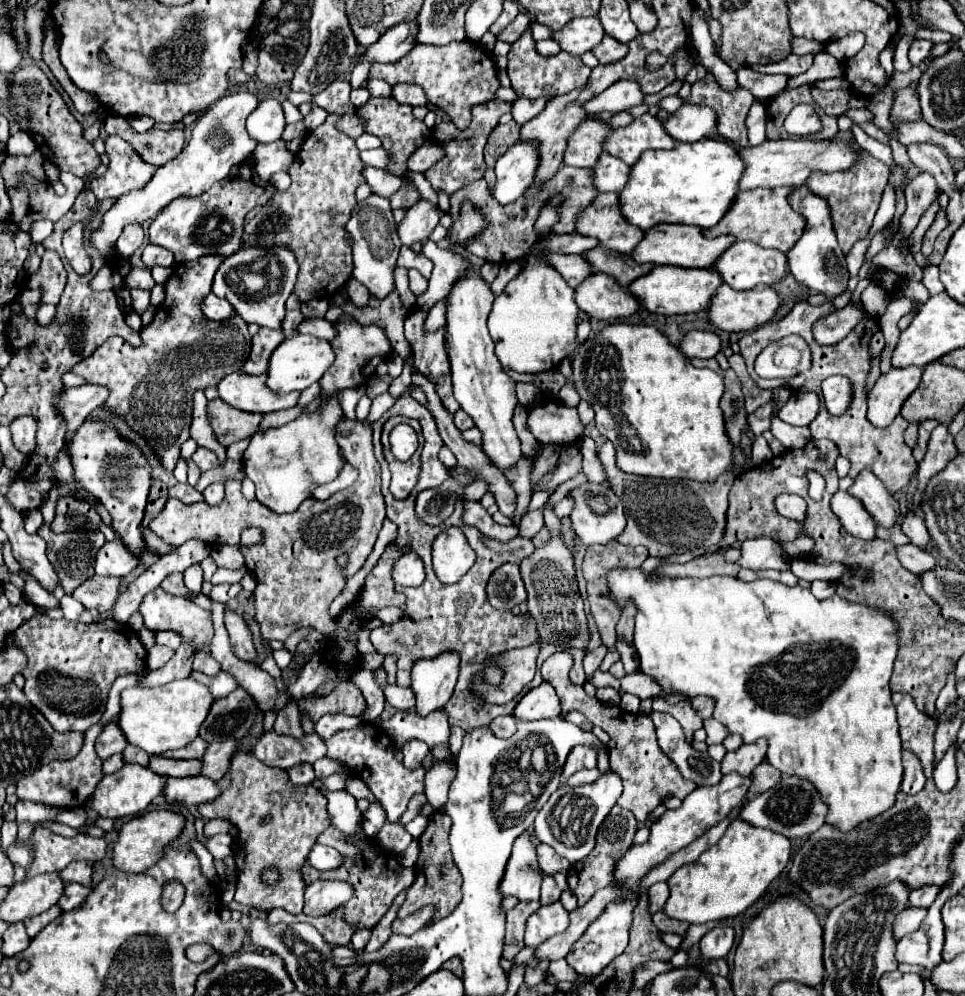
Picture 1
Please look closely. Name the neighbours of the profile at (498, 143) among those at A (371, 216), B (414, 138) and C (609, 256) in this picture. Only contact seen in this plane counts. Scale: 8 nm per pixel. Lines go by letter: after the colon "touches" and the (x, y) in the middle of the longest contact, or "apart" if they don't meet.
A: apart
B: apart
C: apart

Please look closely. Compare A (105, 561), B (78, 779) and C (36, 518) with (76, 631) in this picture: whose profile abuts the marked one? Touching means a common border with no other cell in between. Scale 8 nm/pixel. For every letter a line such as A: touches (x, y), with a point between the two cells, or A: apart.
A: apart
B: touches (90, 727)
C: apart

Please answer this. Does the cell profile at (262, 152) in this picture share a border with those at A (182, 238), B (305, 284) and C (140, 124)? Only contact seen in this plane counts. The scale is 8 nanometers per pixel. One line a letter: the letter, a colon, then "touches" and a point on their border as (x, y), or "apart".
A: touches (259, 176)
B: touches (291, 162)
C: apart

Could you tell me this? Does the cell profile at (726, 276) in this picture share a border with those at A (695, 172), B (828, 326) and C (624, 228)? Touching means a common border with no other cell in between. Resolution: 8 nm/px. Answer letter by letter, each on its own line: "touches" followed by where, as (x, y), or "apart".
A: apart
B: apart
C: apart

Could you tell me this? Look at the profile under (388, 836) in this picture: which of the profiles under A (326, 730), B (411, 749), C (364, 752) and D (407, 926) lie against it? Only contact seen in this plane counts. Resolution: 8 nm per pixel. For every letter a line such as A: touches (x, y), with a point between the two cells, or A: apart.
A: apart
B: apart
C: touches (392, 822)
D: apart

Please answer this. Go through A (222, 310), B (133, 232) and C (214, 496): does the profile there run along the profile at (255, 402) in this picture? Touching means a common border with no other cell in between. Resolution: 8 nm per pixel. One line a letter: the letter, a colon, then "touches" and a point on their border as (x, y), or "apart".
A: apart
B: apart
C: apart

